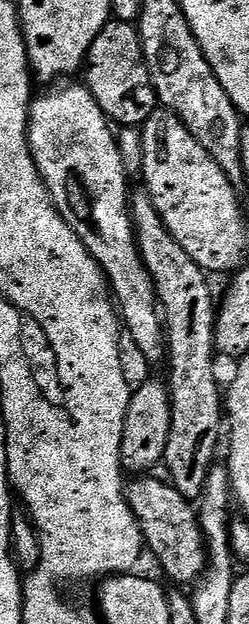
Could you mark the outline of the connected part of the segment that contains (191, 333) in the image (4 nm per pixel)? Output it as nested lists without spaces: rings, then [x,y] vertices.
[[[146,191],[132,195],[129,200],[131,225],[135,227],[135,241],[139,243],[139,253],[155,283],[155,294],[159,297],[161,315],[165,321],[167,334],[167,351],[171,374],[167,377],[171,389],[171,429],[169,430],[169,446],[163,455],[166,475],[170,483],[175,485],[184,498],[192,502],[203,495],[205,478],[209,478],[209,470],[216,463],[215,451],[219,448],[219,439],[225,436],[225,396],[219,392],[219,380],[215,377],[215,317],[217,300],[211,297],[211,284],[208,273],[204,272],[189,254],[181,248],[181,242],[173,238]]]

